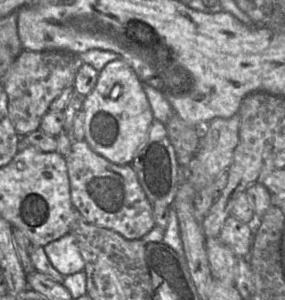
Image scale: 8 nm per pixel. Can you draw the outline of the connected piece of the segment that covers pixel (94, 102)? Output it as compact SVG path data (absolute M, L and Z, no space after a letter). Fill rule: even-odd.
M122 59L109 62L100 72L95 88L84 97L84 141L93 151L118 165L130 165L148 137L155 120L135 71Z

